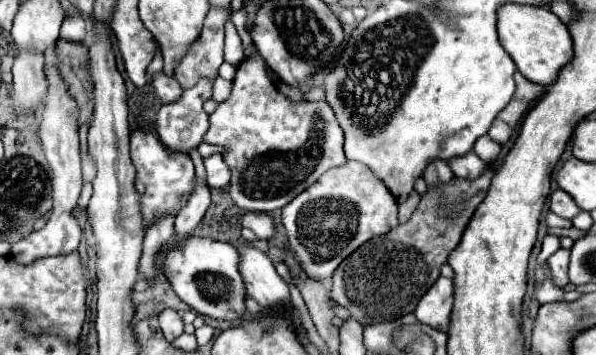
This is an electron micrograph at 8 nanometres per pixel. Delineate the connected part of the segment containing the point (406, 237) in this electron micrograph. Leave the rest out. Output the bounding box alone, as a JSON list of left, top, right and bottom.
[331,167,493,323]

